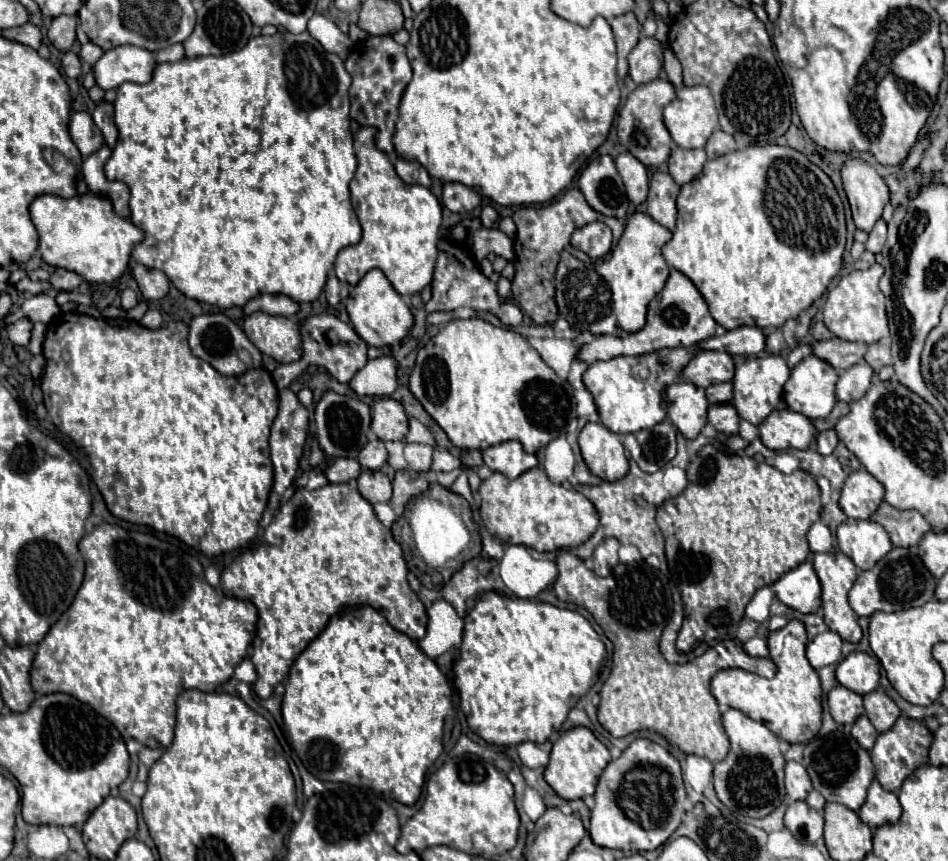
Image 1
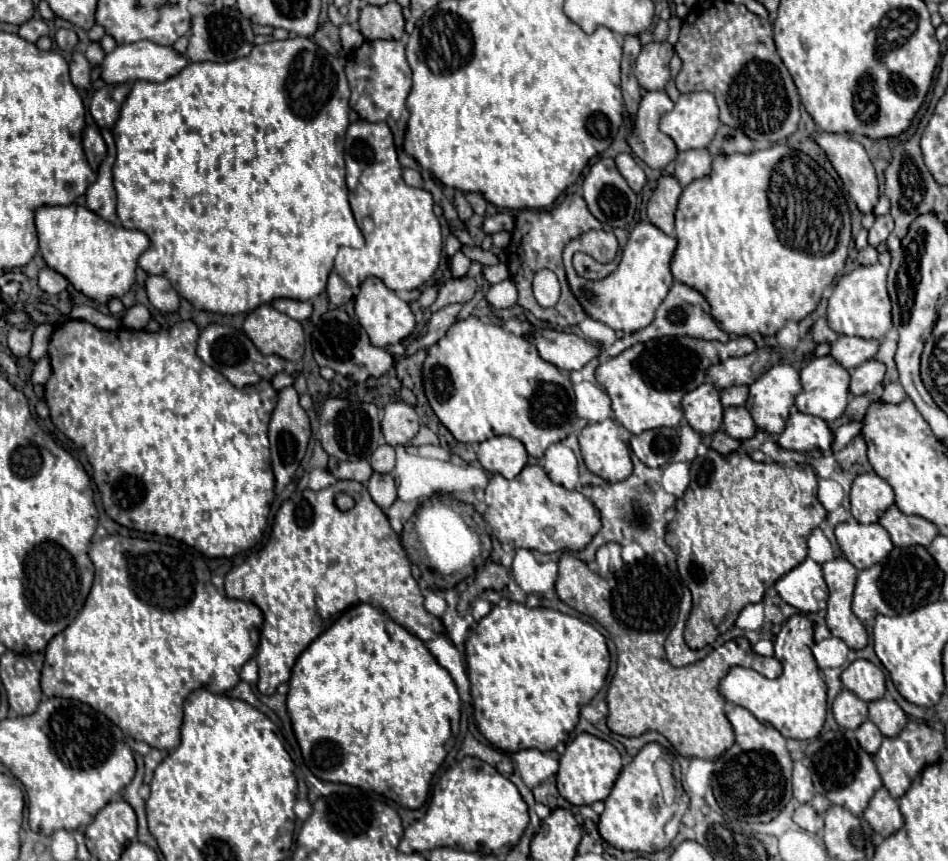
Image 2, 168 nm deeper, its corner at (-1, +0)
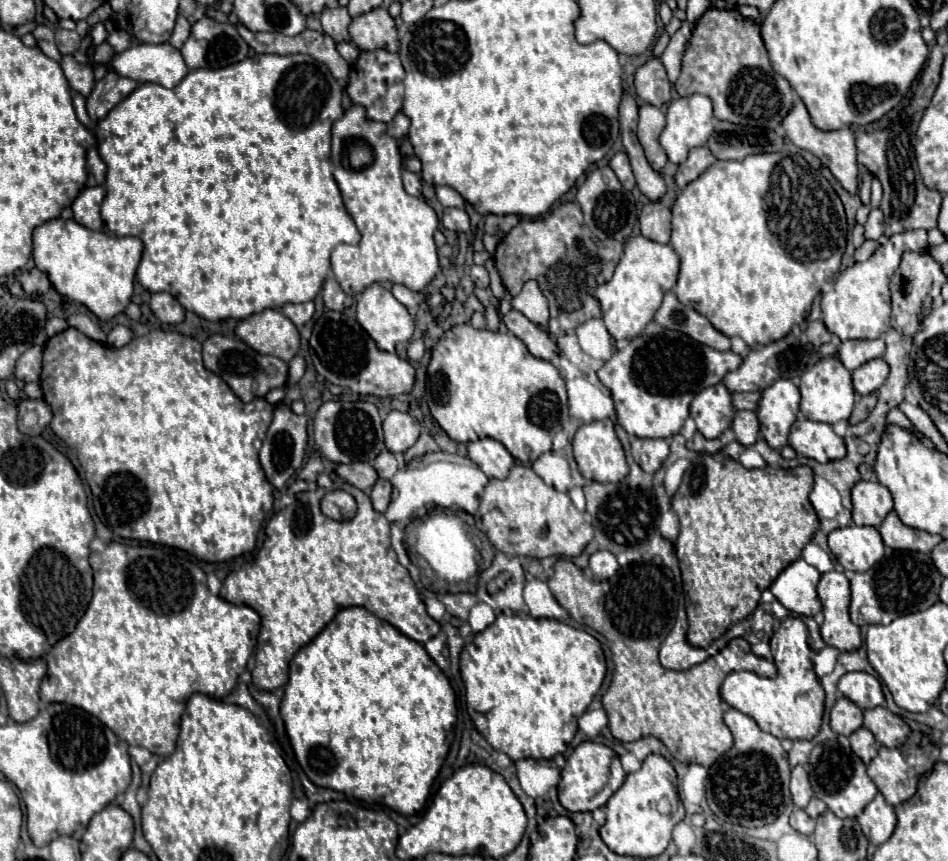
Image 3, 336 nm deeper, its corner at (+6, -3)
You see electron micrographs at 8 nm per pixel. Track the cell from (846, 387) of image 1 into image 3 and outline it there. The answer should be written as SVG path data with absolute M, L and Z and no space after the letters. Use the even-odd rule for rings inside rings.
M882 358L870 360L852 372L854 390L858 394L876 392L880 388L880 384L884 384L886 378L888 378L888 364L884 364Z

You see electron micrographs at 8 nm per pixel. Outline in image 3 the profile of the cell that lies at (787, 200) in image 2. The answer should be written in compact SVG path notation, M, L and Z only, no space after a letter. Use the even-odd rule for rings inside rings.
M772 152L772 154L752 154L744 160L716 160L700 178L690 182L672 206L672 246L680 256L680 274L676 282L676 296L682 304L692 306L696 312L706 316L712 326L726 336L740 336L748 346L768 344L772 340L784 338L792 326L802 324L806 314L810 312L814 296L820 292L820 286L826 278L832 278L838 268L846 248L846 216L842 202L830 182L808 166L808 162L800 154L790 152Z

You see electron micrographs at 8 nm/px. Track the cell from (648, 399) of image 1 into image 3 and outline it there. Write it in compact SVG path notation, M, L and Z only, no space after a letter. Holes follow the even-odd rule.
M650 324L598 370L598 378L610 390L616 406L616 420L628 434L638 438L670 438L688 418L692 396L718 384L724 374L736 370L740 362L742 356L732 350L718 352L710 346L696 344L680 332Z

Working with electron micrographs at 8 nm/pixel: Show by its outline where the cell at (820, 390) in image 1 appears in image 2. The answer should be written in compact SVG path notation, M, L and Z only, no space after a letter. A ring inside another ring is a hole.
M831 355L811 359L807 367L801 369L801 385L803 385L803 393L795 399L795 405L801 413L821 417L827 423L843 415L849 401L849 371L843 369Z

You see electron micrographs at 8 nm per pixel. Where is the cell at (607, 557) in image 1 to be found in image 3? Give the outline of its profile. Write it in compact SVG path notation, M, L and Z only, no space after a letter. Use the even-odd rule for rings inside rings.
M598 550L590 556L590 570L594 574L594 580L608 580L618 570L618 560L608 550Z

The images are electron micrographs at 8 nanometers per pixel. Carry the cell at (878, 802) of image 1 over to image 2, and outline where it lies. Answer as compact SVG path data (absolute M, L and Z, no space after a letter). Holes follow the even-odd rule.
M881 787L873 799L869 801L863 819L877 831L881 837L889 837L895 831L903 827L903 815L899 811L897 801L887 793L885 787Z

